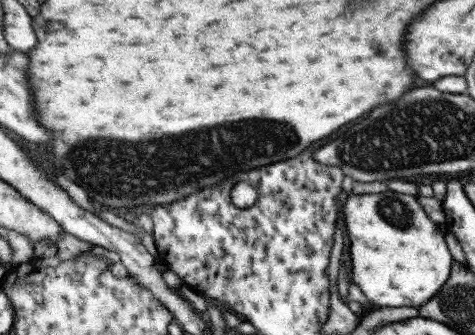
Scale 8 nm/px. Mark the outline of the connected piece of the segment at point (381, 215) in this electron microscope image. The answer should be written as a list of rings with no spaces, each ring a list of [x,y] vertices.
[[[386,190],[381,193],[348,194],[343,205],[343,219],[349,235],[351,283],[361,287],[363,295],[379,307],[417,307],[427,303],[449,279],[452,253],[442,226],[433,223],[418,202],[417,196]]]

